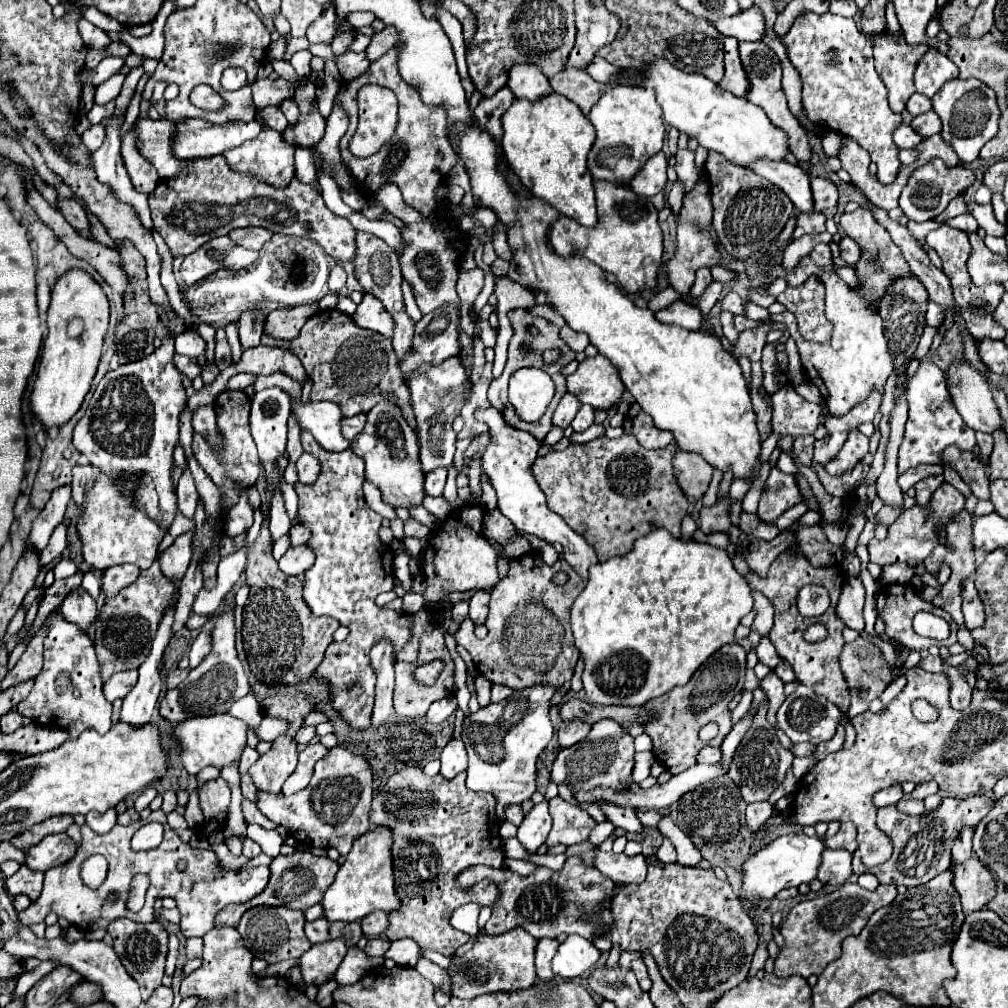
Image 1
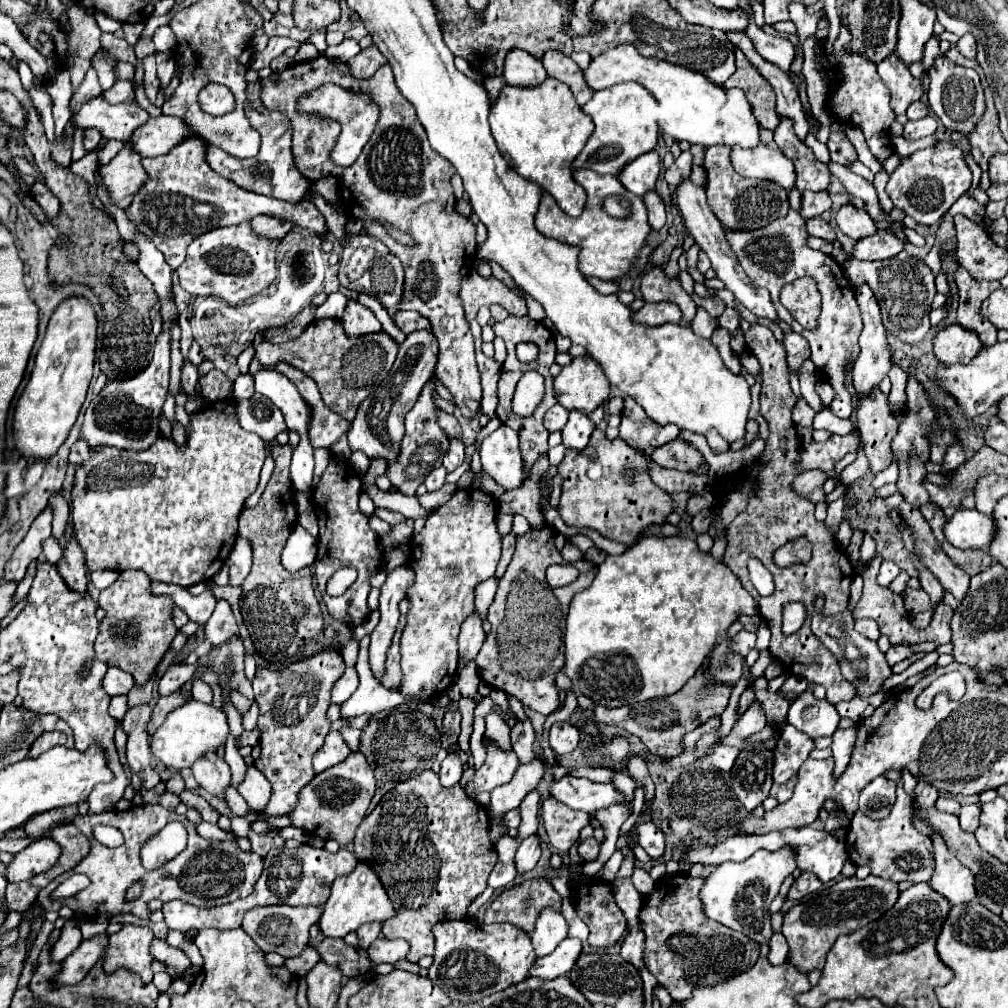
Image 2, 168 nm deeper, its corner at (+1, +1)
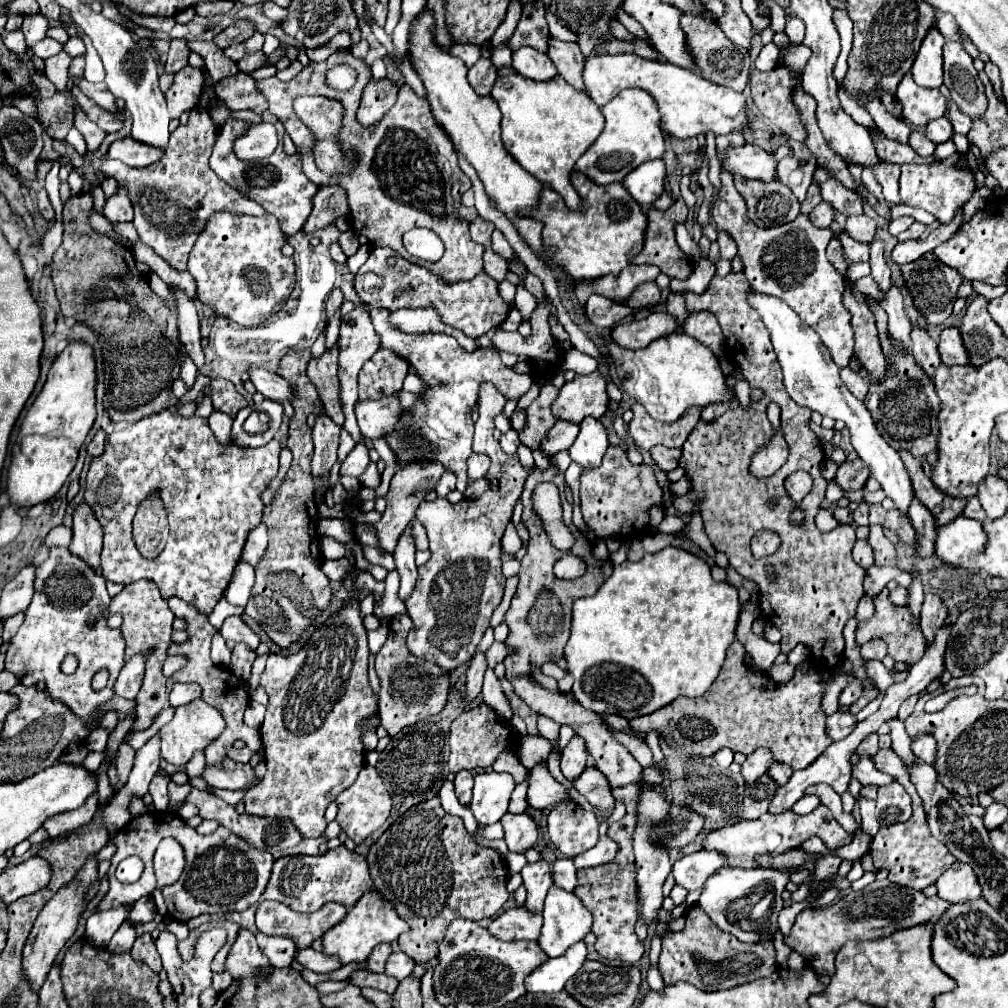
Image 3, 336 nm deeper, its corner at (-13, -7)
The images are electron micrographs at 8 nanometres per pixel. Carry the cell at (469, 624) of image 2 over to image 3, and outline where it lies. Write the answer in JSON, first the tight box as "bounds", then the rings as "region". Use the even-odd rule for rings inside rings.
{"bounds":[463,652,487,704],"region":[[[477,652],[473,656],[473,662],[465,674],[467,682],[465,682],[465,694],[463,694],[463,700],[467,704],[471,704],[479,694],[481,694],[481,686],[483,686],[483,674],[485,674],[485,668],[487,668],[487,660],[481,652]]]}

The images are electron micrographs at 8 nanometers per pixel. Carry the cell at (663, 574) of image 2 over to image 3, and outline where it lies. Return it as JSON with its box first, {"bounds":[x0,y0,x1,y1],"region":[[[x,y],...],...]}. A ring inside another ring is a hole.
{"bounds":[563,546,739,720],"region":[[[667,546],[655,554],[645,554],[643,560],[639,562],[629,562],[625,560],[623,564],[615,566],[611,578],[607,578],[603,582],[603,586],[597,590],[597,594],[593,596],[585,596],[585,598],[577,598],[573,602],[573,620],[571,620],[571,636],[569,636],[569,642],[565,646],[565,652],[563,652],[563,658],[567,662],[567,672],[573,674],[575,682],[573,682],[573,696],[575,700],[591,710],[591,712],[597,712],[597,714],[617,714],[617,716],[623,716],[627,720],[633,720],[637,716],[645,716],[645,714],[651,714],[663,706],[667,706],[671,700],[675,700],[677,696],[701,696],[703,692],[707,692],[707,688],[713,684],[715,676],[719,674],[721,666],[723,666],[723,660],[725,660],[725,650],[729,648],[731,640],[735,638],[735,626],[737,626],[737,618],[739,618],[739,596],[737,596],[737,590],[727,584],[727,582],[715,582],[711,578],[711,572],[709,572],[709,564],[705,560],[701,560],[699,556],[691,554],[691,552],[685,552],[681,548],[673,548],[673,546]]]}

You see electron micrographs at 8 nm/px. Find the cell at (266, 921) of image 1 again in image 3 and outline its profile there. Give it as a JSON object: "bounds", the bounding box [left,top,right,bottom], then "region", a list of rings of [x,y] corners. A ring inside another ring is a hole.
{"bounds":[257,902,347,948],"region":[[[261,902],[257,908],[257,928],[267,936],[289,936],[297,948],[309,948],[329,928],[339,924],[347,908],[337,902],[327,902],[313,914],[299,914],[281,902]]]}

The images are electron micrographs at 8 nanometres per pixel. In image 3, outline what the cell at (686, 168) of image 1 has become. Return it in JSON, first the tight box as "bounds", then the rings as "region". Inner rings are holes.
{"bounds":[749,292,915,516],"region":[[[753,292],[753,294],[749,294],[749,302],[751,302],[751,306],[755,306],[755,310],[759,312],[763,324],[767,326],[767,330],[771,334],[775,354],[777,354],[779,364],[783,368],[783,376],[785,376],[783,382],[785,382],[787,394],[799,406],[811,408],[823,416],[831,416],[833,420],[845,422],[845,428],[849,430],[851,444],[853,444],[855,452],[871,468],[871,476],[875,480],[879,480],[885,496],[895,502],[895,508],[901,512],[901,516],[907,516],[907,510],[911,506],[915,490],[913,490],[909,474],[903,466],[903,460],[883,440],[883,436],[879,436],[879,430],[877,430],[875,422],[871,420],[871,414],[867,412],[863,400],[855,398],[847,390],[847,386],[839,378],[841,368],[831,360],[827,346],[819,340],[817,332],[811,330],[807,324],[803,324],[803,320],[799,320],[799,316],[795,316],[795,312],[791,312],[791,308],[787,308],[787,304],[783,304],[781,300]]]}

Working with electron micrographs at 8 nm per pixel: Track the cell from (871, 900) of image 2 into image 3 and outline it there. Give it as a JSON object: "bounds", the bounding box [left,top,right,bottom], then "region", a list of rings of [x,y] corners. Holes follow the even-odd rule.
{"bounds":[785,880,951,974],"region":[[[875,880],[873,884],[865,886],[859,892],[847,892],[841,896],[835,904],[825,908],[805,908],[789,936],[785,936],[785,944],[799,952],[807,966],[815,968],[817,974],[833,974],[835,972],[835,954],[847,940],[881,940],[887,938],[899,930],[913,928],[919,924],[927,924],[929,920],[937,920],[951,902],[939,898],[939,896],[925,896],[919,890],[903,888],[897,884],[891,884],[889,880]]]}

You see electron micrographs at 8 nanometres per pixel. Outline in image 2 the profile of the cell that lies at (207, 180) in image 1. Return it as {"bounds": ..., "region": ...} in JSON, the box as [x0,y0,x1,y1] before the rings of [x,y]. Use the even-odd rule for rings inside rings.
{"bounds":[127,138,329,270],"region":[[[197,138],[181,142],[165,156],[157,158],[143,158],[143,168],[149,174],[145,186],[137,192],[131,206],[127,208],[129,216],[141,224],[141,232],[157,242],[157,248],[165,254],[167,264],[175,270],[185,260],[187,246],[201,234],[221,228],[221,226],[235,226],[243,224],[259,214],[275,216],[279,220],[291,222],[293,226],[305,228],[315,232],[321,240],[327,240],[329,234],[327,222],[323,214],[311,204],[311,200],[303,198],[299,202],[283,202],[277,198],[269,198],[263,194],[255,194],[249,190],[239,188],[237,184],[229,182],[227,178],[213,172],[205,158],[205,144]],[[191,198],[191,200],[187,200]]]}

